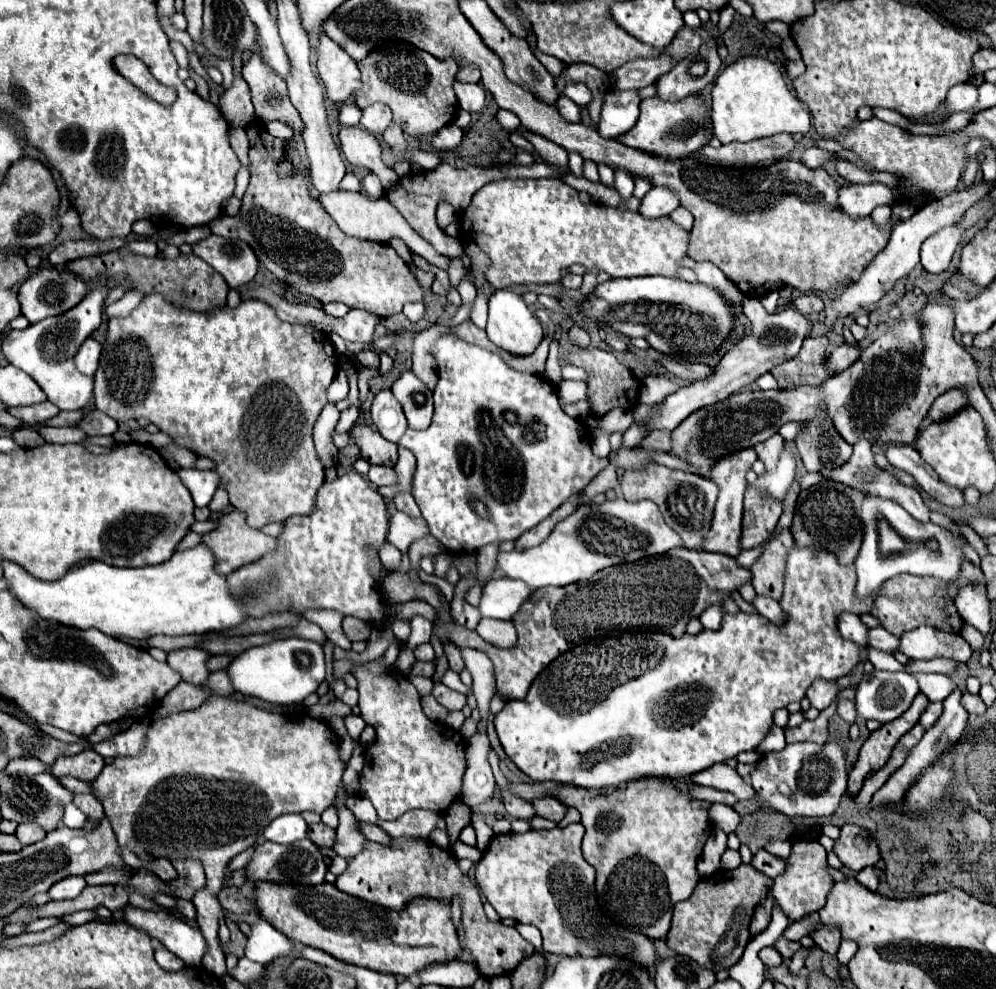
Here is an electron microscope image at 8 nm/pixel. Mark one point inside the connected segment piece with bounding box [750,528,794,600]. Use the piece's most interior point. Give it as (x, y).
(768, 571)

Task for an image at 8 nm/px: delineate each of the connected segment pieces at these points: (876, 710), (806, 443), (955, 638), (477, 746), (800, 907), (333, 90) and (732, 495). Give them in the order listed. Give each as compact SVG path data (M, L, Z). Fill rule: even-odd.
M880 672L864 674L856 690L856 714L862 720L878 720L888 724L902 716L914 696L920 692L918 682L906 672Z
M828 420L806 422L804 432L796 438L796 448L808 472L836 470L852 454L852 446L842 440Z
M918 626L910 632L904 632L898 650L910 660L952 658L956 662L968 662L974 652L962 636L950 634L946 630L936 630L932 626Z
M477 731L466 744L468 768L464 774L460 796L460 800L470 808L486 802L496 794L496 782L492 776L492 768L488 764L488 752L490 744L486 733Z
M798 840L792 844L792 854L788 856L788 868L784 874L774 878L772 896L776 898L782 912L792 920L802 920L804 916L818 912L826 904L826 896L832 890L834 880L826 874L826 856L828 852L820 842Z
M322 36L318 44L318 74L326 86L328 98L336 104L350 100L362 84L358 64L328 36Z
M754 448L750 450L742 450L742 452L734 452L730 456L726 456L722 462L718 462L712 470L712 480L720 486L720 496L716 500L716 508L714 508L714 518L712 518L712 526L708 530L708 534L702 540L702 550L706 552L720 552L726 556L738 556L742 552L740 546L740 532L742 532L742 498L746 492L746 472L750 470L750 466L758 460Z

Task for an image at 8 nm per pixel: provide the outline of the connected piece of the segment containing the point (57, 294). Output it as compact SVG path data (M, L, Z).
M50 266L50 268L36 270L20 286L18 296L20 296L20 304L22 304L22 314L30 320L30 324L36 324L36 322L40 322L40 320L44 320L48 316L56 316L56 314L68 312L70 308L80 304L88 292L90 292L90 286L82 278L72 274L64 266Z

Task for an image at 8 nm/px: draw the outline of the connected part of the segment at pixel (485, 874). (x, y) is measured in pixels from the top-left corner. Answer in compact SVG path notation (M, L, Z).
M582 824L494 836L476 866L476 884L500 918L512 918L516 922L536 926L542 932L546 952L564 956L612 954L650 968L656 958L650 938L630 930L608 930L608 924L602 924L596 910L596 872L582 858L582 838Z

